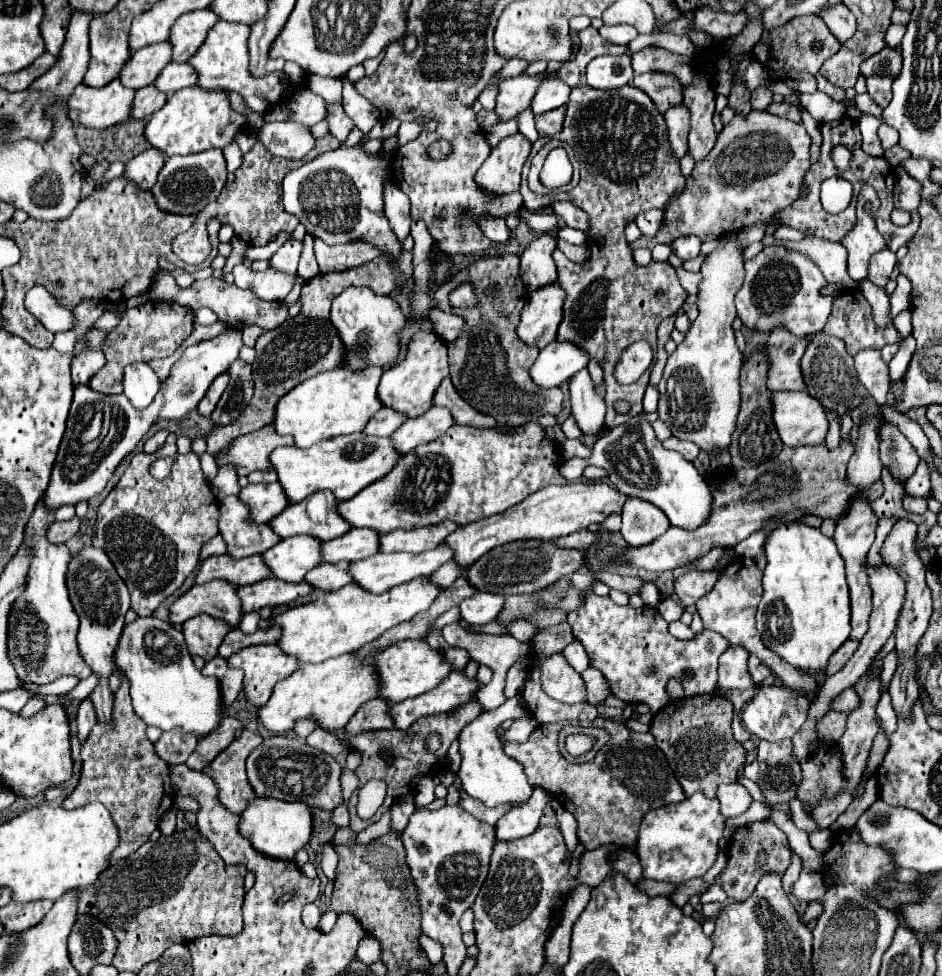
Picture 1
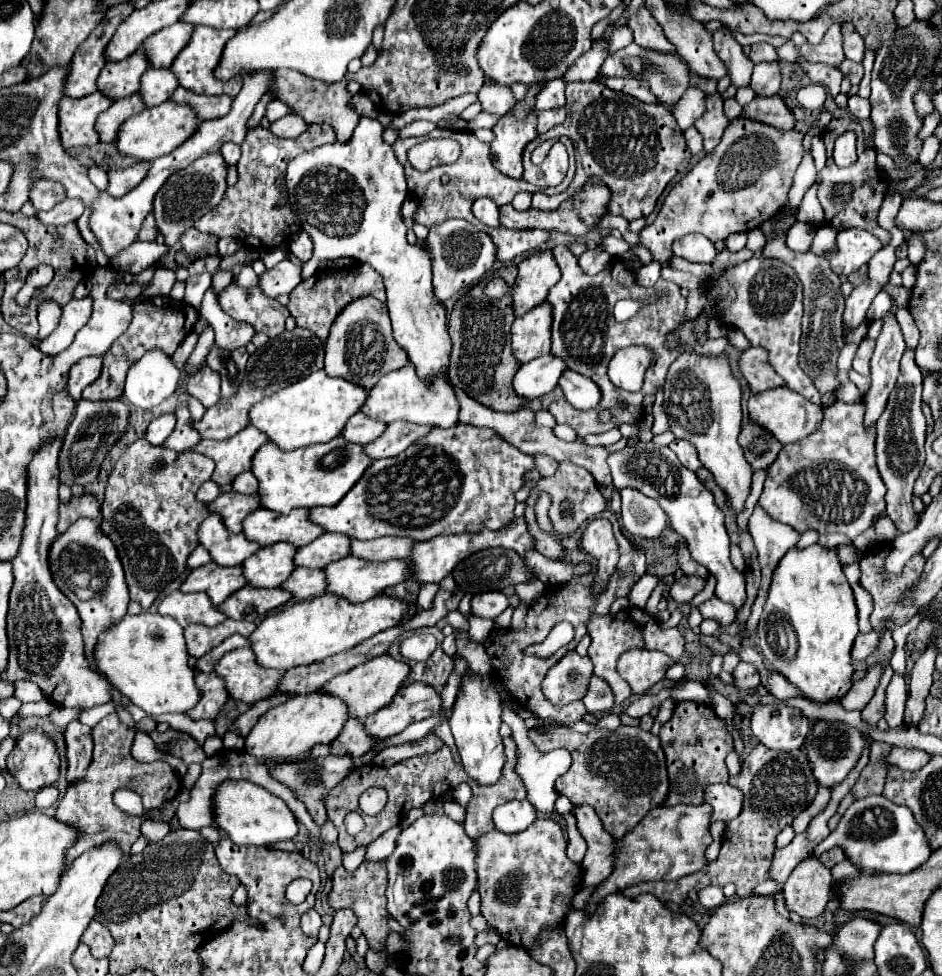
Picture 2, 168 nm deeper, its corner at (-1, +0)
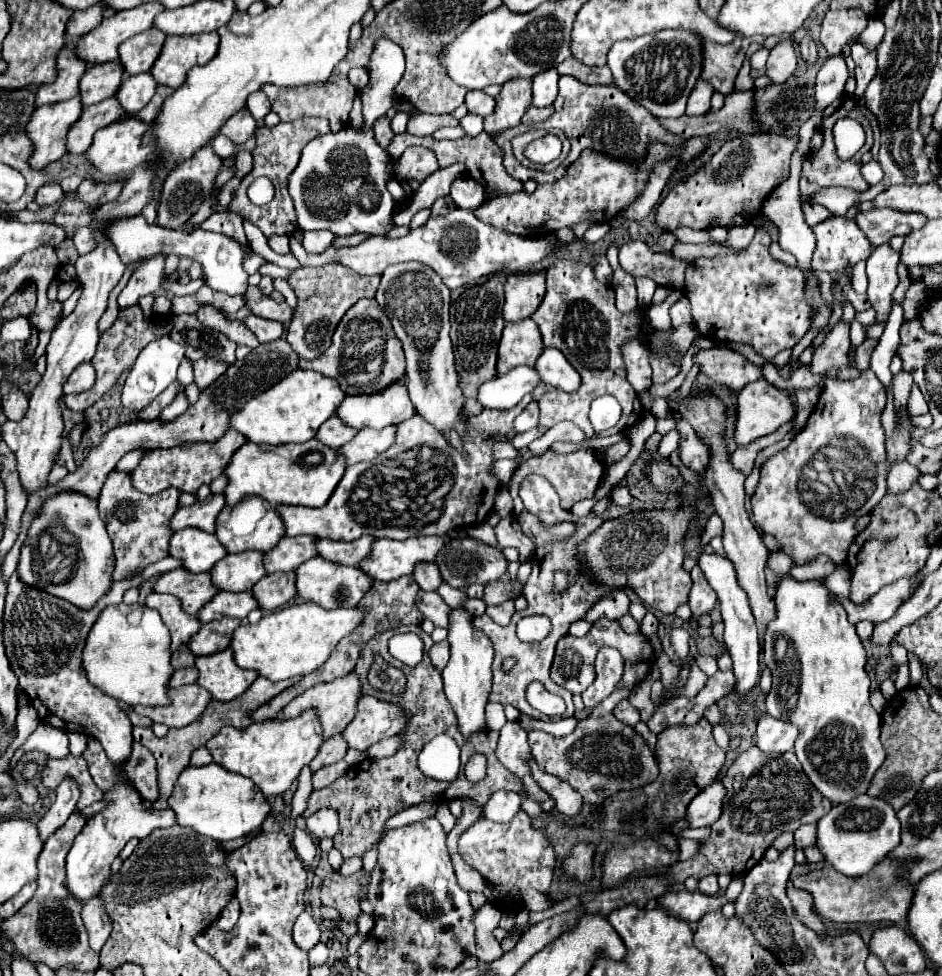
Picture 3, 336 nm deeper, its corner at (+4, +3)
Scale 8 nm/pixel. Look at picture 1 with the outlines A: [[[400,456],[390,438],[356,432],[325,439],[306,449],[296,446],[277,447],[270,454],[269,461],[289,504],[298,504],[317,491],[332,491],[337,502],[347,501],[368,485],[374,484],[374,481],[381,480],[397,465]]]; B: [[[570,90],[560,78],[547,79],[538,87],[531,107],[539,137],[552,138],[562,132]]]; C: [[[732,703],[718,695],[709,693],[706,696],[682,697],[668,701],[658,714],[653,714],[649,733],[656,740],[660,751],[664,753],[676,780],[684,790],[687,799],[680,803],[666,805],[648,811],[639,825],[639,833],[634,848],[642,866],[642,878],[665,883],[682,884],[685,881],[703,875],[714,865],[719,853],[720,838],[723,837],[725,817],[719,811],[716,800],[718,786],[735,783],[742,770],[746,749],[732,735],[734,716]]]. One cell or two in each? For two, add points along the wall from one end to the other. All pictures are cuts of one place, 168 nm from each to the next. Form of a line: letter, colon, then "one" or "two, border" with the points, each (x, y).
A: one
B: two, border (566, 104), (561, 104), (535, 116)
C: two, border (687, 798), (697, 791), (703, 792), (710, 798), (714, 798)

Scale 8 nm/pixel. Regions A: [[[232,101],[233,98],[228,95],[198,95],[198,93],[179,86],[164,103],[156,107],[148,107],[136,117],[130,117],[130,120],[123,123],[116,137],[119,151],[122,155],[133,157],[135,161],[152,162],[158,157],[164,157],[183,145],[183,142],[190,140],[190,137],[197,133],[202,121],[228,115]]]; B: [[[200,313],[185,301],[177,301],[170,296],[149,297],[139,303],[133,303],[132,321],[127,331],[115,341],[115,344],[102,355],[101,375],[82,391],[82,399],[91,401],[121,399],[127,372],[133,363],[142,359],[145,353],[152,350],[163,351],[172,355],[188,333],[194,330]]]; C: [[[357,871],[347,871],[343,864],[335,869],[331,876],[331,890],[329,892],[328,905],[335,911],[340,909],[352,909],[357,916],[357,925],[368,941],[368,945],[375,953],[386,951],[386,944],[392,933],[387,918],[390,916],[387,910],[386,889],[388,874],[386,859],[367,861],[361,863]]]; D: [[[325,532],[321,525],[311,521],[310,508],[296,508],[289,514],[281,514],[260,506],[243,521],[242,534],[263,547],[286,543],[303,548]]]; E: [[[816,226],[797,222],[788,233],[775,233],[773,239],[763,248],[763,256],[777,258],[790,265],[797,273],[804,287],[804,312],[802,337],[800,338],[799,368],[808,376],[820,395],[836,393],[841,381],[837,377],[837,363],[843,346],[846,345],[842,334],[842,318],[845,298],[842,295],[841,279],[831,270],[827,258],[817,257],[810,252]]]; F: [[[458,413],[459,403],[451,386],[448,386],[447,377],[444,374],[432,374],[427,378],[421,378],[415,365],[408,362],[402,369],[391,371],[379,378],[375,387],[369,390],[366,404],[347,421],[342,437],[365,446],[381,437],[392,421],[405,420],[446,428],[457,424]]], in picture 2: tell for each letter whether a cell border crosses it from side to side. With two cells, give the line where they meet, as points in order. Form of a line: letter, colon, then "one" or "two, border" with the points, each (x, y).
A: two, border (169, 98), (178, 102), (188, 103), (202, 120)
B: one
C: one
D: one
E: two, border (786, 233), (785, 241), (790, 248), (809, 252)
F: two, border (360, 412), (365, 412), (369, 416), (383, 420), (387, 424)

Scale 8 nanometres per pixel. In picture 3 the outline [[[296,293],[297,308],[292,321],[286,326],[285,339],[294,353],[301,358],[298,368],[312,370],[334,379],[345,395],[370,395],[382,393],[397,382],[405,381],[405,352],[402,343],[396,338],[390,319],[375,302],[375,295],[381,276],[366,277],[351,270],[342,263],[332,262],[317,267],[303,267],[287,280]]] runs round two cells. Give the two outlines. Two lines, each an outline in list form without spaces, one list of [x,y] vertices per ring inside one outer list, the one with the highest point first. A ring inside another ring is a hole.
[[[332,262],[317,267],[300,268],[290,274],[287,282],[296,293],[298,306],[293,312],[292,321],[286,326],[284,337],[299,358],[314,360],[322,357],[332,345],[334,331],[349,308],[360,299],[375,299],[381,276],[362,276],[342,263]]]
[[[360,299],[354,306],[344,314],[338,323],[336,331],[332,336],[332,345],[322,354],[322,357],[314,360],[300,359],[298,368],[312,370],[323,374],[326,378],[334,379],[345,395],[370,395],[382,393],[397,382],[405,381],[405,352],[402,350],[402,343],[396,338],[390,319],[378,306],[375,299]]]

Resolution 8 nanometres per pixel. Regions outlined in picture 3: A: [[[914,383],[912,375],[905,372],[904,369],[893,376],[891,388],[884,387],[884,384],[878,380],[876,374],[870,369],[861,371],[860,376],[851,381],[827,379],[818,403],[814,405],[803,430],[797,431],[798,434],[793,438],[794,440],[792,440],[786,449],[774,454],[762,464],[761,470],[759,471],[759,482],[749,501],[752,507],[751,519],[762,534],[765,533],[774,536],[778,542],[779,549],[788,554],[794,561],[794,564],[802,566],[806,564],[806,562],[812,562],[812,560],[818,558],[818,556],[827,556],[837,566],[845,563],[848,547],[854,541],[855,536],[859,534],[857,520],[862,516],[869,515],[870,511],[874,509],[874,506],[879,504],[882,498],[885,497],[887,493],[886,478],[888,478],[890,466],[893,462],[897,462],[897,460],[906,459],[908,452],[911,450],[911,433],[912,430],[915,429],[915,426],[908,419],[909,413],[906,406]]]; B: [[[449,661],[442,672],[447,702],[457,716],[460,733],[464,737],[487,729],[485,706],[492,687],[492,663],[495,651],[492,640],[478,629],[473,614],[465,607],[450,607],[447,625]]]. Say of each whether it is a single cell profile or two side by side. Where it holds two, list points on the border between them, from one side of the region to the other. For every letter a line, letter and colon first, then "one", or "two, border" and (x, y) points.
A: two, border (887, 388), (886, 401), (881, 413), (880, 423), (885, 435), (886, 460), (890, 465)
B: one

